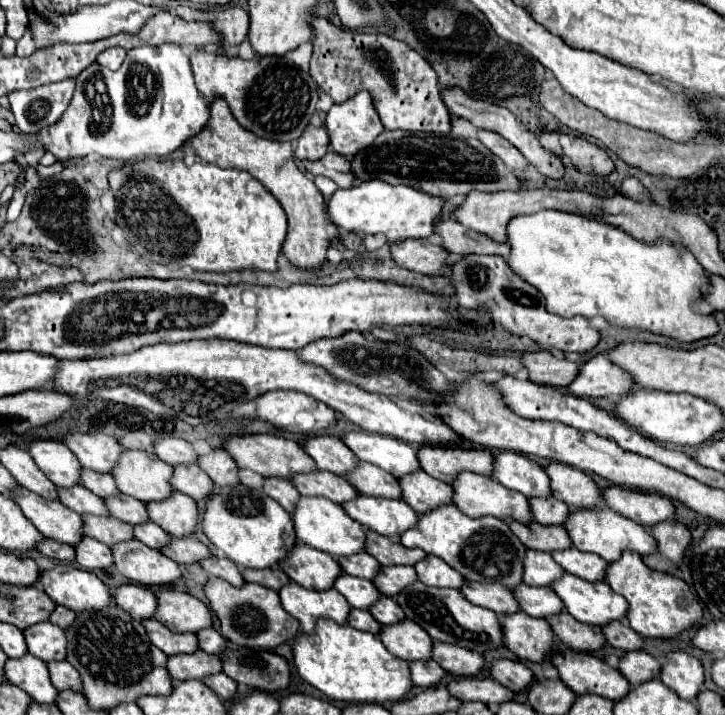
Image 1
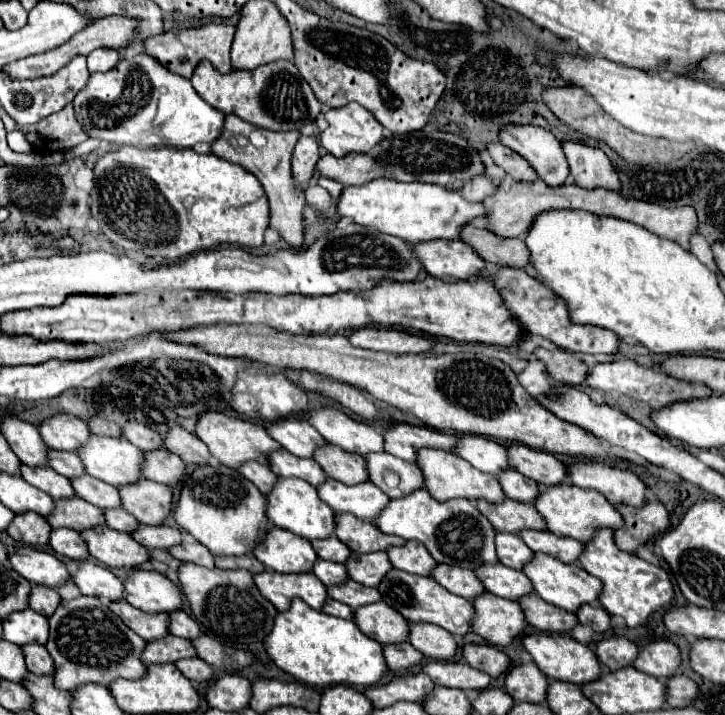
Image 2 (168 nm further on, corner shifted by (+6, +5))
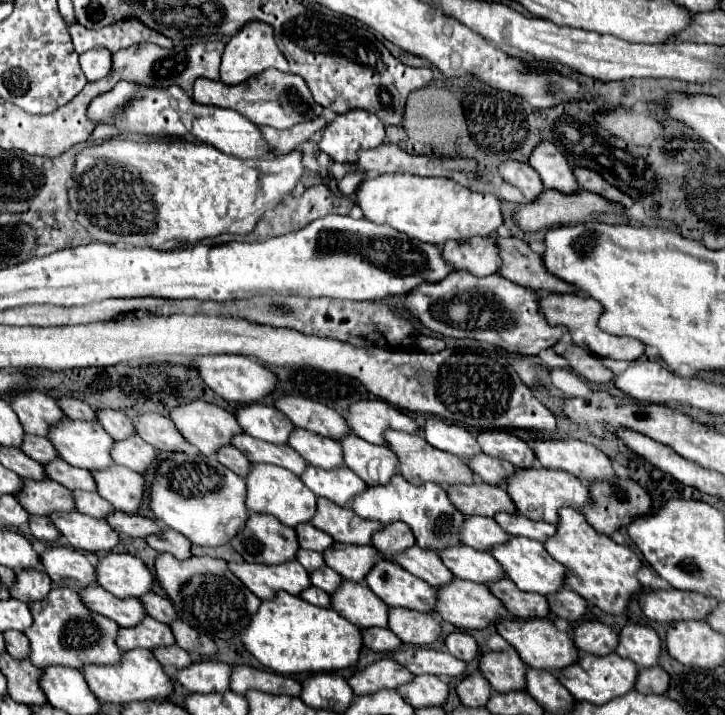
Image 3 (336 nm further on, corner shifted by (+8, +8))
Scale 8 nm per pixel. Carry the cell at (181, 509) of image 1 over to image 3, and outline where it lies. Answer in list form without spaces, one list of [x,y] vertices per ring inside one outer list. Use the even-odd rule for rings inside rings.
[[[111,464],[105,470],[91,472],[93,480],[97,482],[97,494],[105,498],[115,510],[133,514],[137,512],[143,496],[143,476],[139,472],[133,472],[125,466]]]

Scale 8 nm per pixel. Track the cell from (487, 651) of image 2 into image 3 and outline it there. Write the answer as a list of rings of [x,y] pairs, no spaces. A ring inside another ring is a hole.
[[[453,632],[449,636],[445,636],[445,646],[449,650],[449,654],[453,654],[455,658],[469,662],[473,658],[479,656],[479,646],[473,640],[473,636],[465,634],[465,632]]]

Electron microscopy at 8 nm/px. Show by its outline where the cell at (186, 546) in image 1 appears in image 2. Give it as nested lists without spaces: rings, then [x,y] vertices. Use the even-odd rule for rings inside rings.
[[[141,525],[135,533],[131,533],[131,537],[141,545],[145,545],[147,549],[171,549],[173,545],[179,545],[183,541],[181,531],[167,525],[161,527]]]

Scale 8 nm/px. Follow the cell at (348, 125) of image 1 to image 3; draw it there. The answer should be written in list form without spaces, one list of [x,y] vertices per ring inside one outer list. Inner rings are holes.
[[[349,110],[339,114],[321,134],[319,148],[335,162],[355,164],[357,152],[375,148],[385,140],[383,122],[365,110]]]

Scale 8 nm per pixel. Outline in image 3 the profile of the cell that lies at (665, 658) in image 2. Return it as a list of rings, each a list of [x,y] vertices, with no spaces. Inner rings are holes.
[[[627,624],[619,632],[619,644],[615,654],[633,660],[639,668],[655,666],[661,654],[661,640],[653,628]]]

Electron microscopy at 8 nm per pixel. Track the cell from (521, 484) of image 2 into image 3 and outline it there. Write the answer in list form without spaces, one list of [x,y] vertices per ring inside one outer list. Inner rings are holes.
[[[477,454],[477,458],[467,458],[465,464],[473,470],[473,474],[477,478],[481,478],[483,482],[487,484],[493,484],[493,486],[503,486],[505,484],[505,476],[509,476],[515,468],[501,460],[501,458],[493,458],[493,456],[487,456],[487,454]]]

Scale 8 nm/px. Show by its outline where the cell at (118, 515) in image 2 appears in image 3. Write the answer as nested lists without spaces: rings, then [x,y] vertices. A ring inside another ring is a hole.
[[[73,490],[71,494],[73,494],[73,500],[75,500],[75,510],[79,510],[81,514],[87,514],[87,516],[93,516],[93,518],[105,518],[105,514],[109,514],[109,512],[115,510],[97,492]]]

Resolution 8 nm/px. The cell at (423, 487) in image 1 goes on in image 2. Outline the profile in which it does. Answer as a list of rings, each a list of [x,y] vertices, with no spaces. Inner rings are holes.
[[[371,453],[365,459],[369,479],[391,499],[423,489],[423,473],[415,463],[407,463],[389,453]]]

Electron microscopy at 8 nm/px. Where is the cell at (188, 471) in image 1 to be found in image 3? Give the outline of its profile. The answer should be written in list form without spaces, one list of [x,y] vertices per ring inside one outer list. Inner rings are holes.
[[[139,436],[117,440],[111,448],[111,458],[115,464],[127,466],[135,472],[145,472],[151,466],[157,466],[157,450],[145,444]]]

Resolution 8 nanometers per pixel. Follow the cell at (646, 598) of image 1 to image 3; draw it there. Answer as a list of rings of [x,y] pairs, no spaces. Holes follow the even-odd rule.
[[[561,508],[557,520],[557,534],[543,542],[545,550],[565,566],[565,584],[579,596],[593,602],[597,608],[609,614],[621,614],[627,608],[629,596],[641,592],[637,572],[641,568],[639,556],[621,544],[615,544],[609,536],[597,534],[585,520],[585,516],[573,508]]]

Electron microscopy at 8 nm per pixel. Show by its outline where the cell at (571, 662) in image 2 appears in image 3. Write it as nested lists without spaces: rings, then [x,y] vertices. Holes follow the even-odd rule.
[[[533,618],[533,620],[499,620],[495,622],[497,632],[517,650],[521,660],[529,664],[531,668],[539,670],[561,670],[563,666],[573,664],[577,660],[579,652],[567,632],[561,632],[553,626],[547,618]]]

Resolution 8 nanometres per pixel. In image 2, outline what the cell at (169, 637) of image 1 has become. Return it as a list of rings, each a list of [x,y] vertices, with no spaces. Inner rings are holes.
[[[115,601],[109,607],[117,617],[123,619],[123,623],[129,629],[133,629],[145,641],[157,641],[157,639],[163,639],[169,635],[169,631],[167,631],[169,615],[165,615],[165,613],[149,615],[149,613],[143,613],[141,609],[135,609],[127,601]]]

